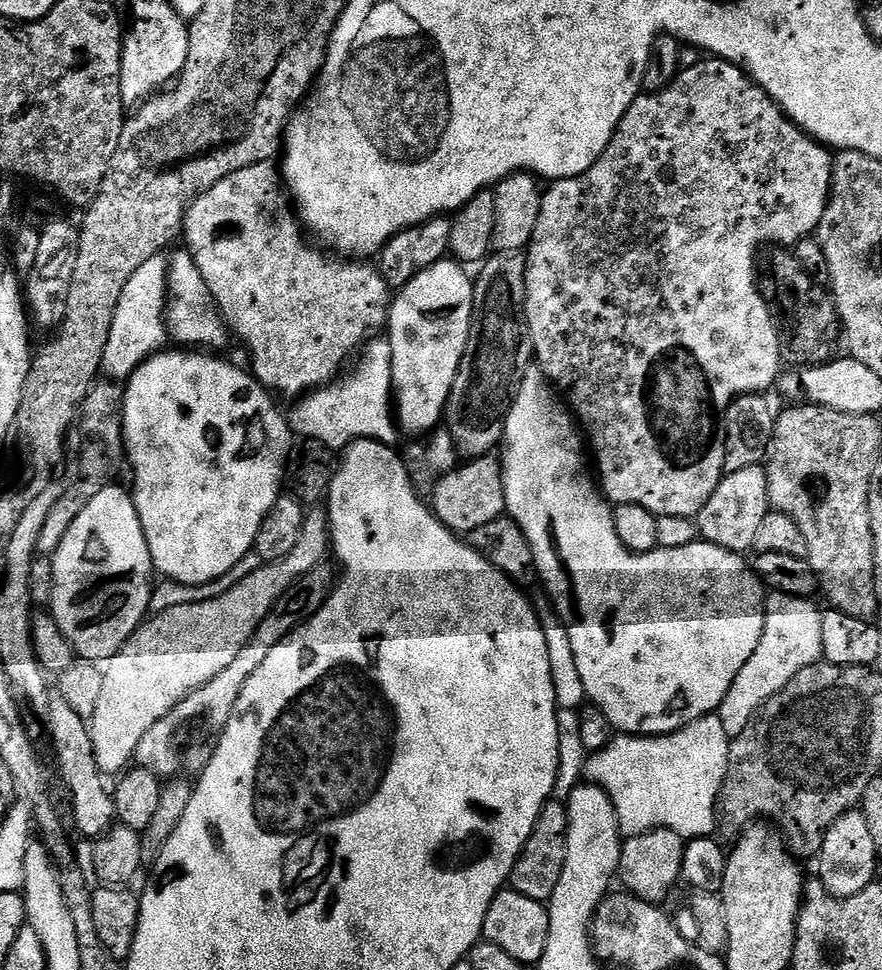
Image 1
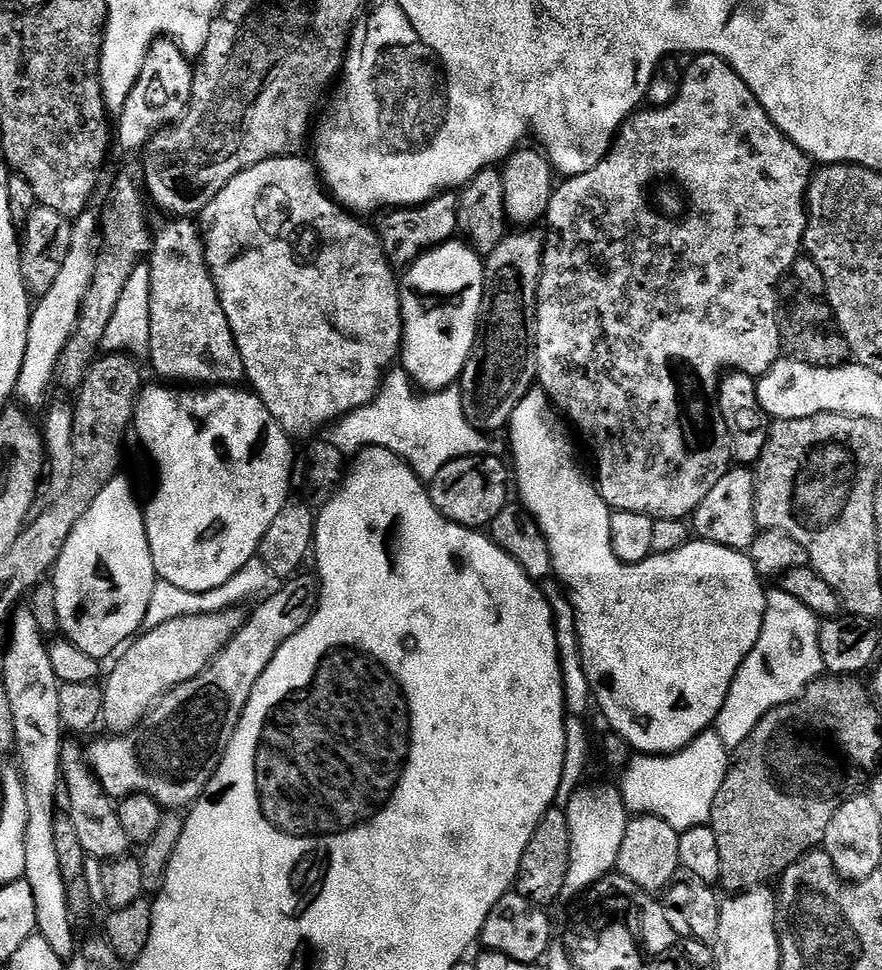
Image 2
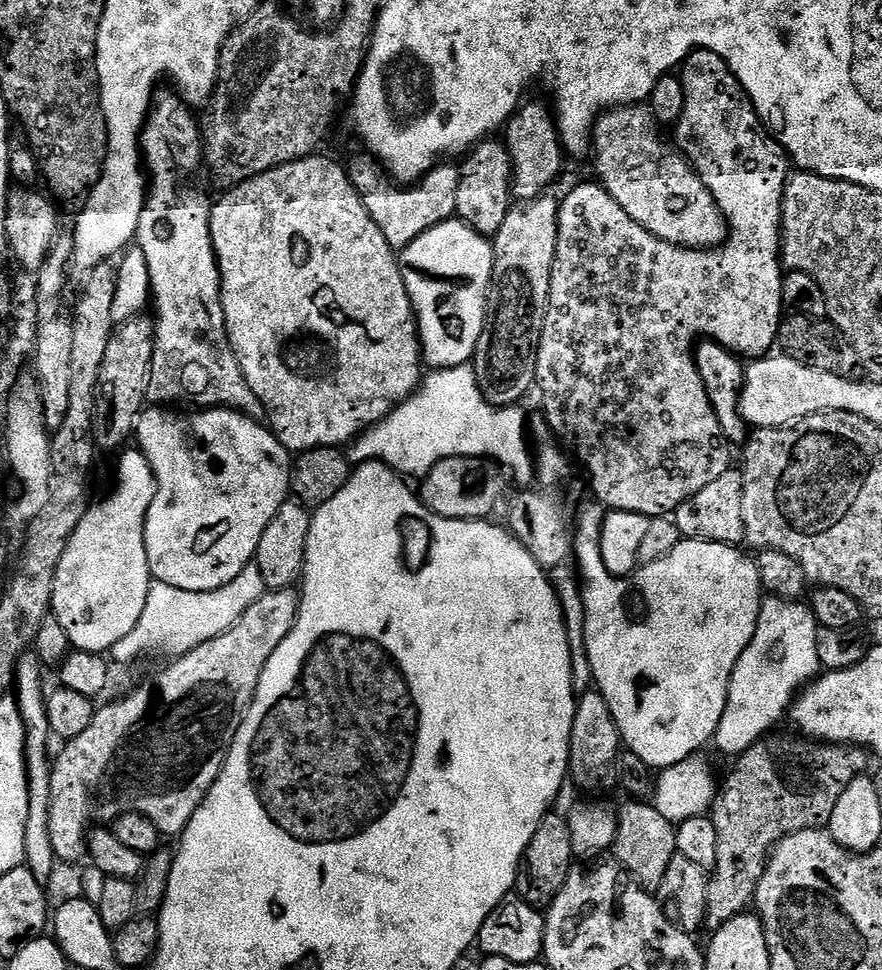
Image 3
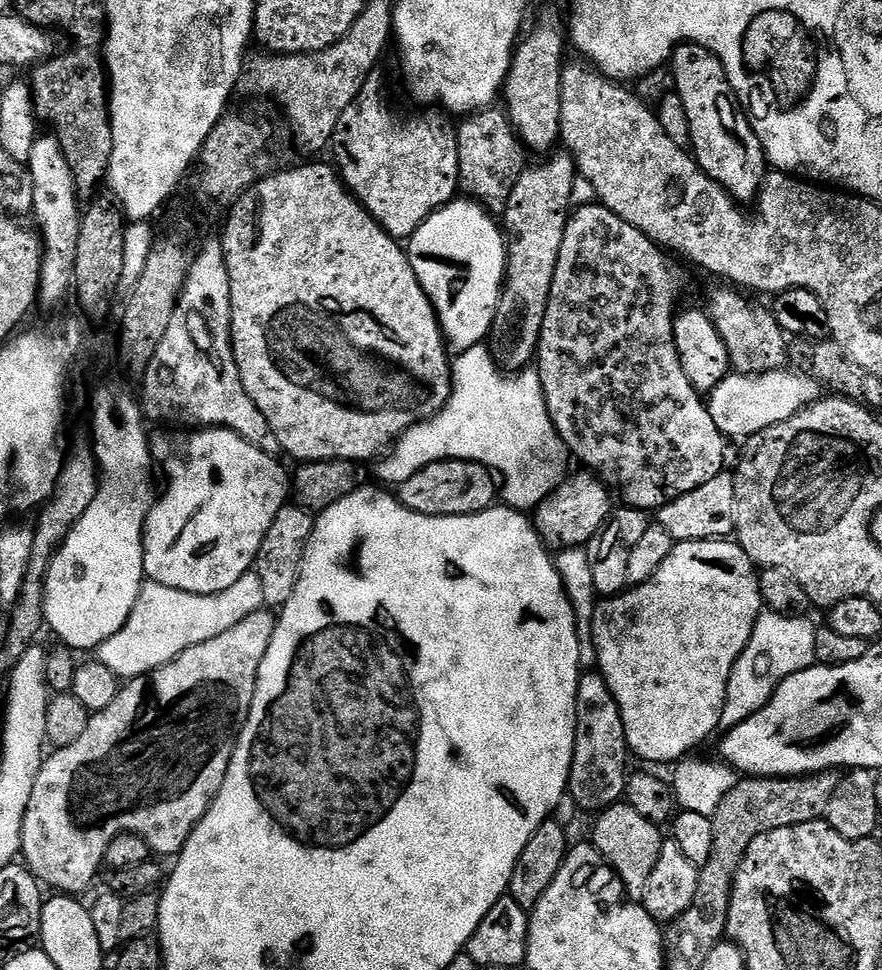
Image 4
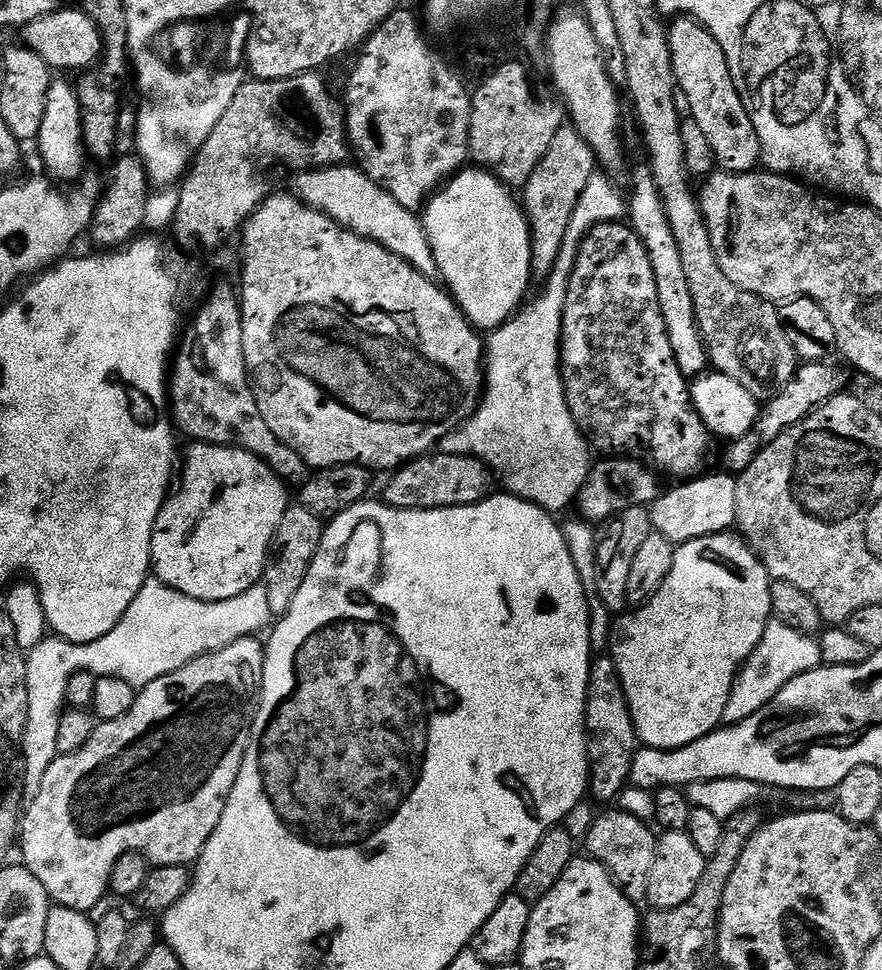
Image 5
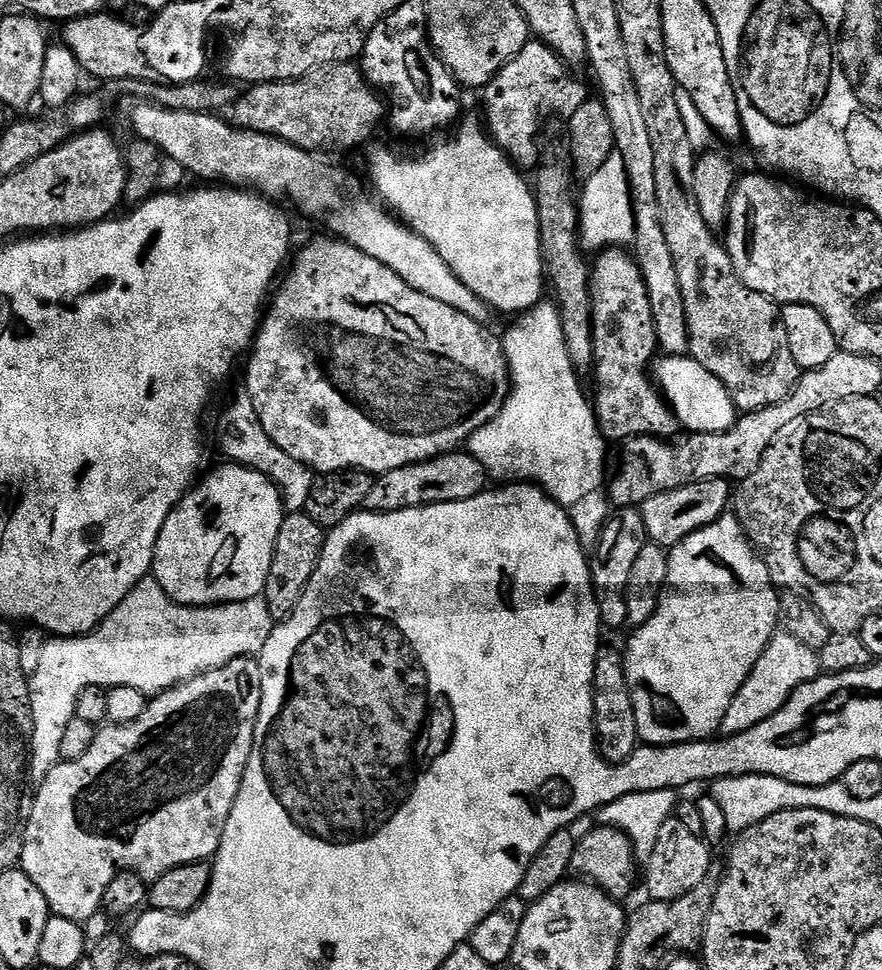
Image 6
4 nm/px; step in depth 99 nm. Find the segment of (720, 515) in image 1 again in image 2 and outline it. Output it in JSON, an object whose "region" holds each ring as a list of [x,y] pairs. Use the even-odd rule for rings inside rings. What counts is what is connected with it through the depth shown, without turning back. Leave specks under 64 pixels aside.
{"region":[[[744,466],[729,467],[724,476],[718,478],[714,490],[702,498],[698,510],[690,517],[690,524],[699,539],[737,550],[751,549],[754,538],[758,535],[755,475]]]}

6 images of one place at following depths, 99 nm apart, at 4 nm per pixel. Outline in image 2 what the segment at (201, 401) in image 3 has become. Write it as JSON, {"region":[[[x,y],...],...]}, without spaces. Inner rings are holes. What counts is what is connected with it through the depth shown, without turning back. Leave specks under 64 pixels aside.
{"region":[[[161,38],[149,46],[138,78],[134,82],[134,88],[130,90],[130,96],[126,98],[126,106],[122,106],[122,110],[118,113],[120,125],[117,128],[115,125],[114,128],[115,139],[116,136],[120,139],[120,144],[126,151],[139,153],[155,132],[159,132],[160,129],[166,128],[183,118],[184,111],[190,106],[190,98],[192,97],[193,71],[194,68],[189,57],[184,56],[172,40]],[[172,218],[160,229],[155,229],[150,255],[147,257],[148,266],[148,350],[147,359],[152,359],[152,368],[157,372],[159,379],[171,382],[176,386],[236,386],[245,379],[244,367],[240,361],[240,355],[234,342],[234,334],[230,330],[230,322],[226,322],[226,314],[222,310],[222,302],[218,298],[218,290],[212,281],[212,275],[208,269],[208,263],[204,258],[204,241],[200,238],[199,227],[188,218]]]}

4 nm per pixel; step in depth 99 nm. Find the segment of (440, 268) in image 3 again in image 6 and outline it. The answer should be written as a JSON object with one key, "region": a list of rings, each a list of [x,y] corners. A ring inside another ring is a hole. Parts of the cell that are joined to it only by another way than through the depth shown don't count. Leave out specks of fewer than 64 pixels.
{"region":[[[467,119],[451,133],[453,136],[450,137],[449,140],[444,140],[441,144],[434,145],[425,156],[416,156],[413,160],[408,156],[399,156],[398,153],[391,152],[388,148],[374,149],[368,156],[368,172],[372,175],[373,186],[376,187],[377,194],[375,193],[375,195],[379,197],[403,223],[407,224],[413,232],[417,232],[430,246],[434,246],[434,250],[444,259],[446,266],[450,266],[450,270],[454,275],[456,275],[463,284],[468,286],[483,304],[487,304],[489,309],[495,311],[497,308],[500,312],[523,314],[535,306],[535,304],[541,303],[543,296],[540,295],[542,295],[543,292],[545,295],[546,292],[544,257],[540,255],[540,219],[538,218],[538,210],[536,209],[536,197],[533,189],[530,187],[529,181],[527,184],[527,182],[520,177],[523,176],[521,169],[517,168],[516,165],[505,156],[504,151],[492,141],[492,137],[488,135],[485,125],[481,123],[479,119],[477,119],[478,121],[466,120]]]}

